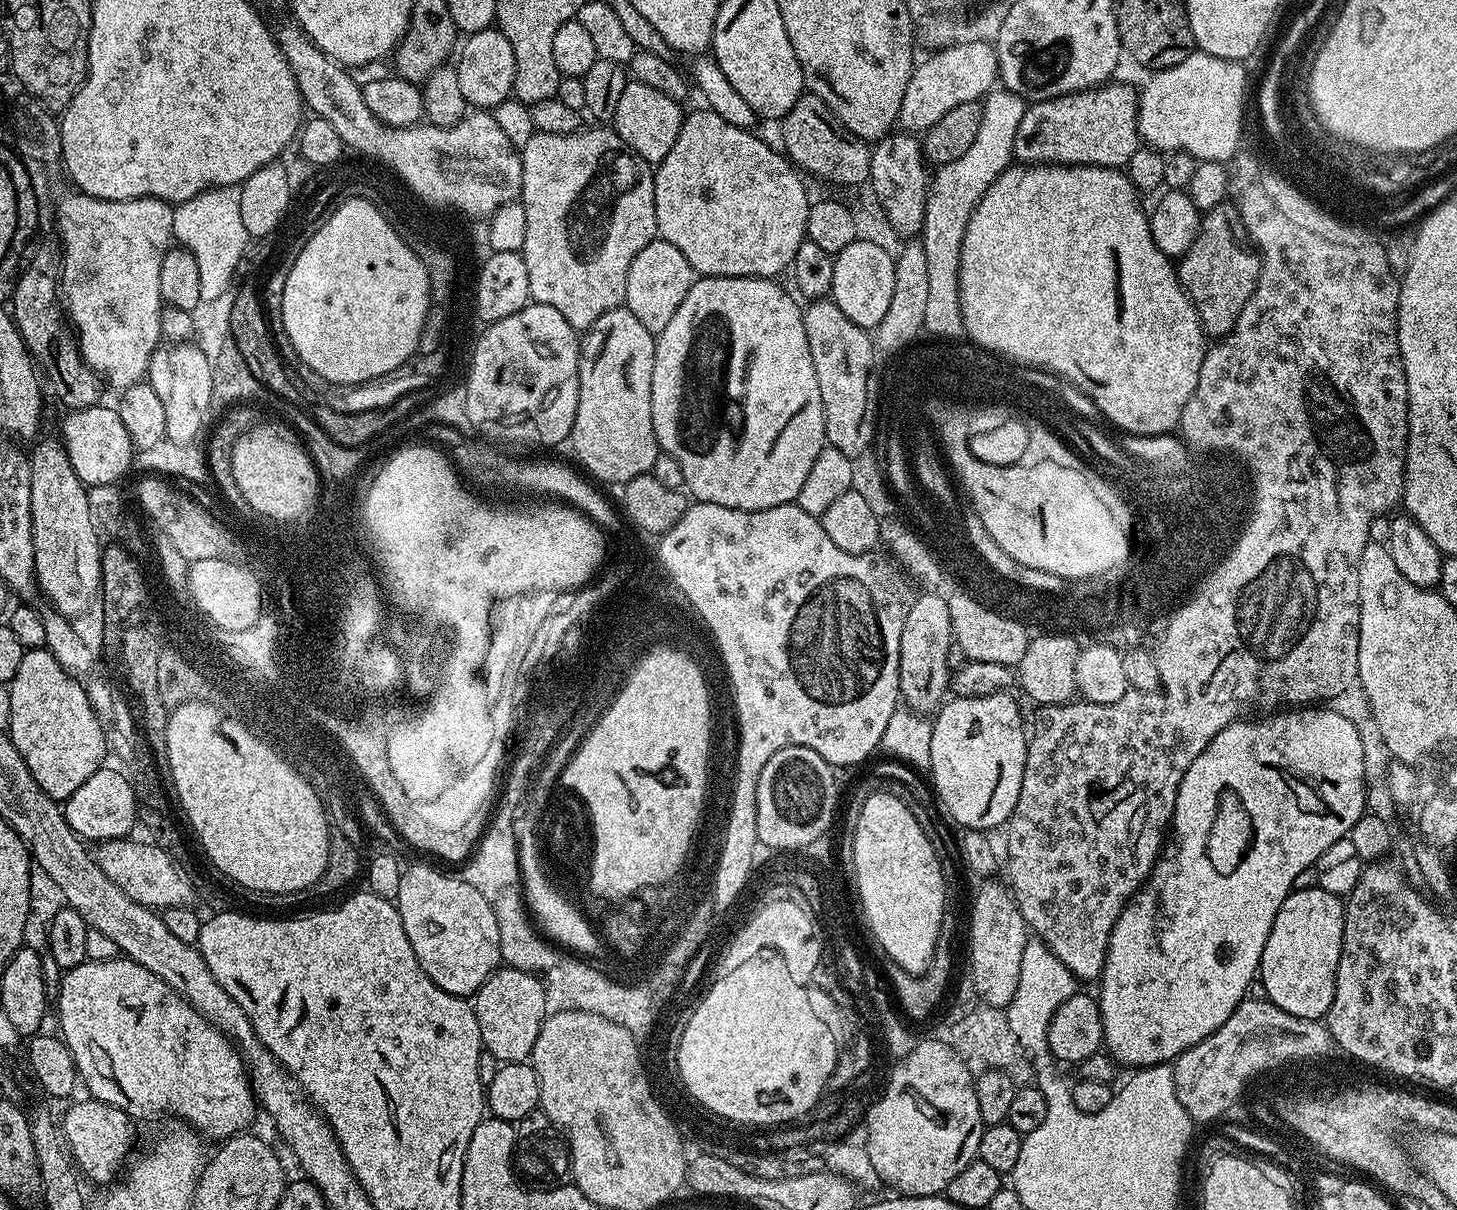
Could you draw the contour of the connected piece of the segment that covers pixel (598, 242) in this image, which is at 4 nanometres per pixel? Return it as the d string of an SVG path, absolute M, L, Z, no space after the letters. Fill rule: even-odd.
M592 126L596 128L581 127L579 132L567 132L566 134L550 134L549 132L531 133L532 137L525 142L524 148L519 149L522 162L522 186L519 199L526 210L526 242L522 249L522 255L526 262L526 272L530 274L530 294L532 300L538 304L554 306L558 314L570 322L570 326L577 330L587 330L602 318L610 310L621 307L626 301L626 278L630 274L630 262L646 250L646 246L652 240L657 239L656 230L656 178L653 165L648 164L640 156L637 156L624 139L616 133L612 126Z

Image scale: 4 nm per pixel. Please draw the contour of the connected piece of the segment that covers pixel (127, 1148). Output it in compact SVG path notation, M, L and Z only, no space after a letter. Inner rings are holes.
M83 1099L69 1106L64 1120L62 1116L62 1135L77 1169L87 1179L89 1176L94 1183L100 1184L96 1186L107 1186L121 1175L133 1155L132 1143L136 1140L137 1125L133 1117L118 1110L118 1106L104 1104L101 1100Z

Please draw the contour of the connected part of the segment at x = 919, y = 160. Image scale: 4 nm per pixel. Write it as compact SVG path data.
M896 130L875 141L868 180L877 202L884 207L884 216L889 226L908 236L904 238L919 237L924 227L924 204L928 200L930 187L930 172L927 170L924 149L915 135Z

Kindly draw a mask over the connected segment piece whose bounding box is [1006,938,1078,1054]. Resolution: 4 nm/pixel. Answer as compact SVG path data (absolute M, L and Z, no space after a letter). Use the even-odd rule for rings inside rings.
M1035 938L1029 939L1026 950L1022 950L1022 970L1018 974L1018 990L1014 990L1014 998L1009 1002L1006 1013L1010 1030L1020 1044L1021 1049L1037 1048L1042 1054L1048 1052L1048 1027L1050 1018L1066 998L1070 998L1078 990L1076 975L1046 945Z

